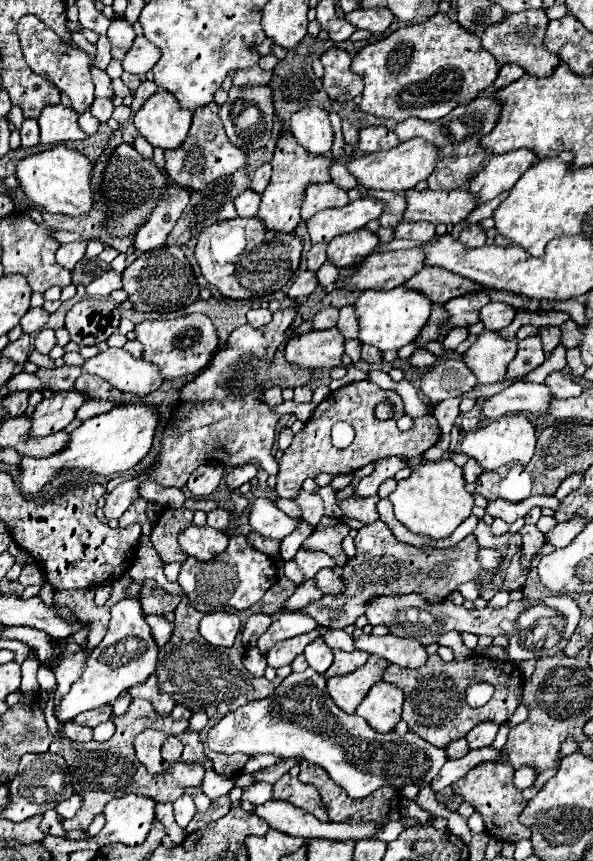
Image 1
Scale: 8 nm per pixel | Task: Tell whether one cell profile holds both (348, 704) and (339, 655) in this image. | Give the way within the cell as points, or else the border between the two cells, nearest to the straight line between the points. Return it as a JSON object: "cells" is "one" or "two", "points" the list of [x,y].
{"cells":"two","points":[[327,679],[355,672],[366,664],[369,655]]}

